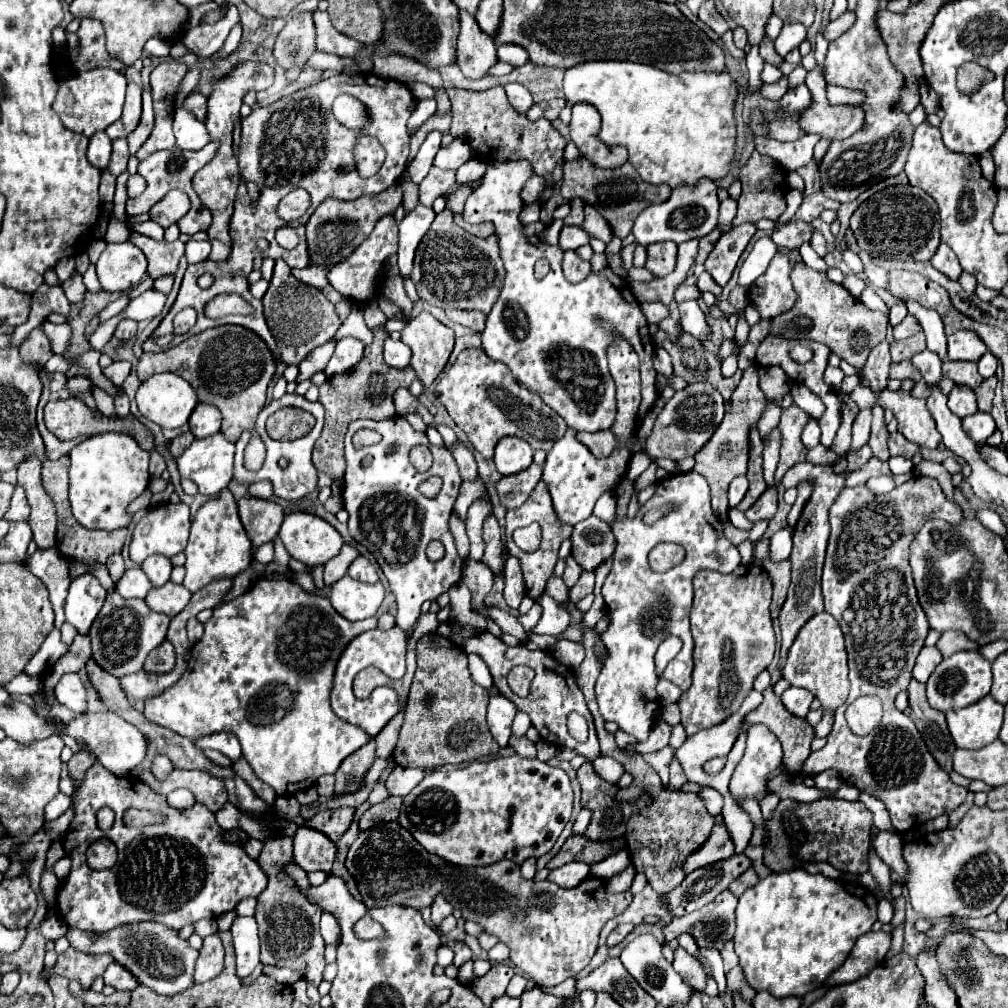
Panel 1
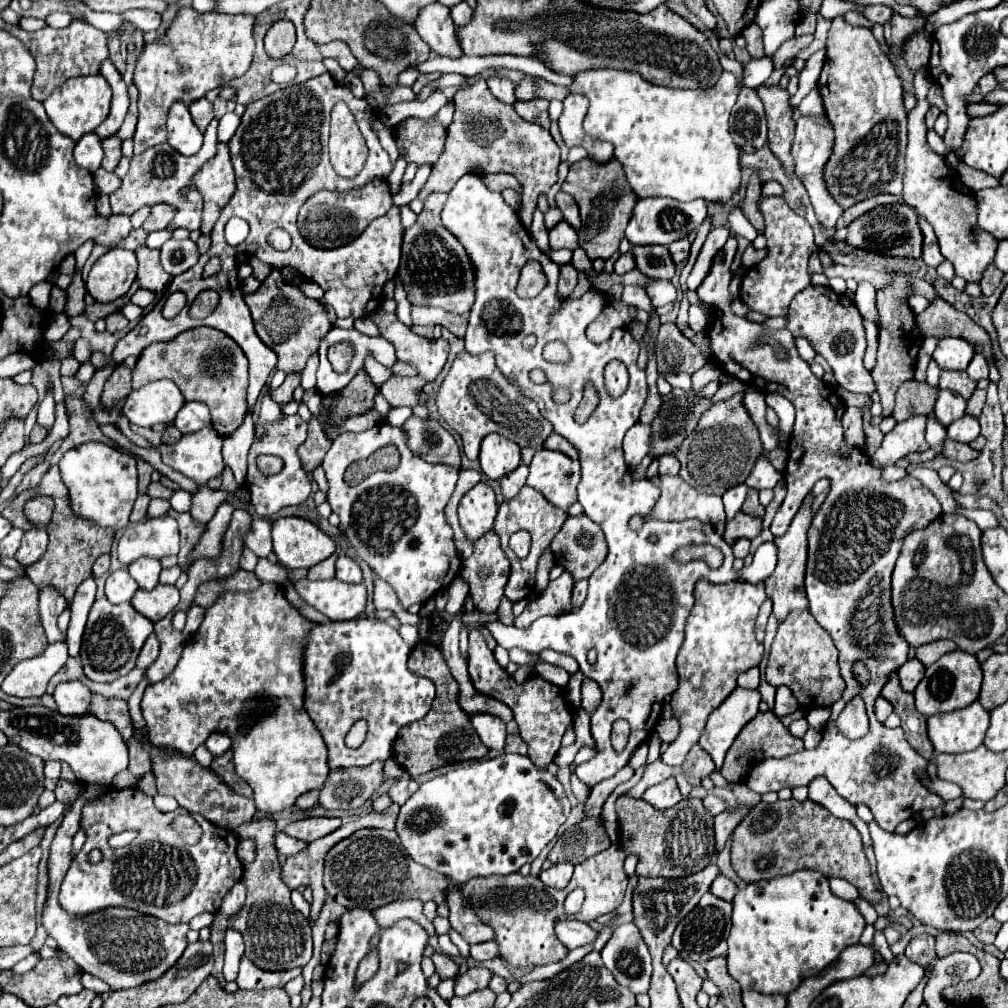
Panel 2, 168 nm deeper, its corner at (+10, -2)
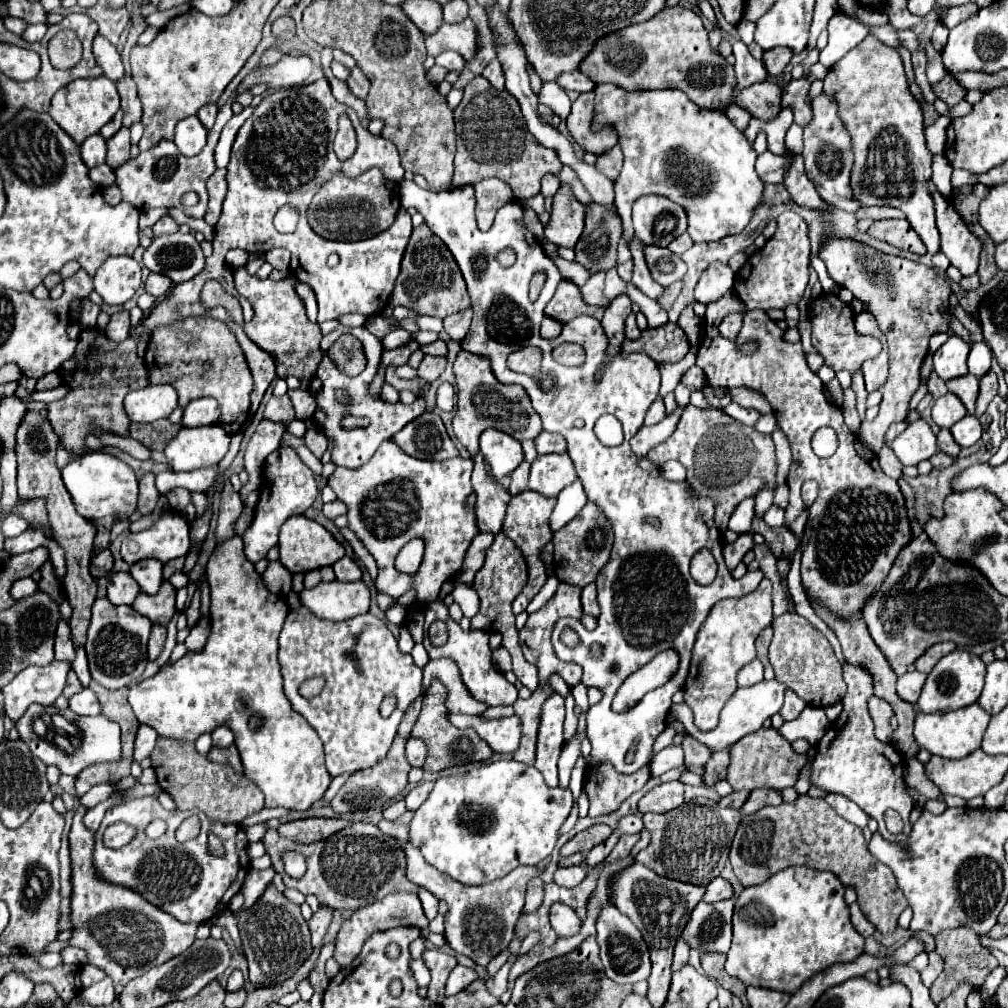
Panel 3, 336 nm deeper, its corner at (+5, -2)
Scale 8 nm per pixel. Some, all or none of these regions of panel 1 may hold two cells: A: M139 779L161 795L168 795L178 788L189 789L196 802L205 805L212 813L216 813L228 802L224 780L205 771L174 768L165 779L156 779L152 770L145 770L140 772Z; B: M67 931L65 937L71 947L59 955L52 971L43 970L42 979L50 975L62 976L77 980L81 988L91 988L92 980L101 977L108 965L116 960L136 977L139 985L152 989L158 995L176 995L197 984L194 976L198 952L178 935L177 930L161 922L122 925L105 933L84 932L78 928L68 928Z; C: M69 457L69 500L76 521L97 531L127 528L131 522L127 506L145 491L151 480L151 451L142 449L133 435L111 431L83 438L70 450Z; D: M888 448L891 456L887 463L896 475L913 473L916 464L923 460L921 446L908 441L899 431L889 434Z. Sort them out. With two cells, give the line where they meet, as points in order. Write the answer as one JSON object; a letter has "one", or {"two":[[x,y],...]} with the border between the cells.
{"A":"one","B":{"two":[[71,947],[90,955],[107,952],[112,955],[113,959]]},"C":"one","D":{"two":[[891,456],[905,456],[914,466]]}}

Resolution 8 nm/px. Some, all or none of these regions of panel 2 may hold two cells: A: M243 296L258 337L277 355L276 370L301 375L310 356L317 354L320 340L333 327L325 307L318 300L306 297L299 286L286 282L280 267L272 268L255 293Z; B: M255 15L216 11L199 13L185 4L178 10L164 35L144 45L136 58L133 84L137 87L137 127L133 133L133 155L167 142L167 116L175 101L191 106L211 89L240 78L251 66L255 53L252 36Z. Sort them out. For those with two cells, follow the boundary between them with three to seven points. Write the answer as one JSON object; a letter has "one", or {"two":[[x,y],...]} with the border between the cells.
{"A":"one","B":"one"}

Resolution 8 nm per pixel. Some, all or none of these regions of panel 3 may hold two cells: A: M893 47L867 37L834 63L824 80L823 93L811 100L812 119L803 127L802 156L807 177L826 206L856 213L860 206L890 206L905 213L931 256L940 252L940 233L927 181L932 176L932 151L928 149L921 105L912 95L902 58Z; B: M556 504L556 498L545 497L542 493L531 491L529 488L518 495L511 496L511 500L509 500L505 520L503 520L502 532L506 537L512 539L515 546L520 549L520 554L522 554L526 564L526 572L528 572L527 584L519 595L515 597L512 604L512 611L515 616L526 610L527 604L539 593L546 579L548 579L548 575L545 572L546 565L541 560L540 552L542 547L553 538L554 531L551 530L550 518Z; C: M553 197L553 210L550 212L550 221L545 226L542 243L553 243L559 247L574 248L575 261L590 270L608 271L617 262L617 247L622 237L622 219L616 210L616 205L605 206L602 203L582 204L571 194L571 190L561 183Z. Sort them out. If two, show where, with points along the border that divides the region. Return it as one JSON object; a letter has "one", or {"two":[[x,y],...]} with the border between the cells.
{"A":{"two":[[824,92],[834,100],[837,114],[850,139],[853,159],[848,185],[860,205]]},"B":"one","C":{"two":[[584,204],[583,227],[574,247]]}}

